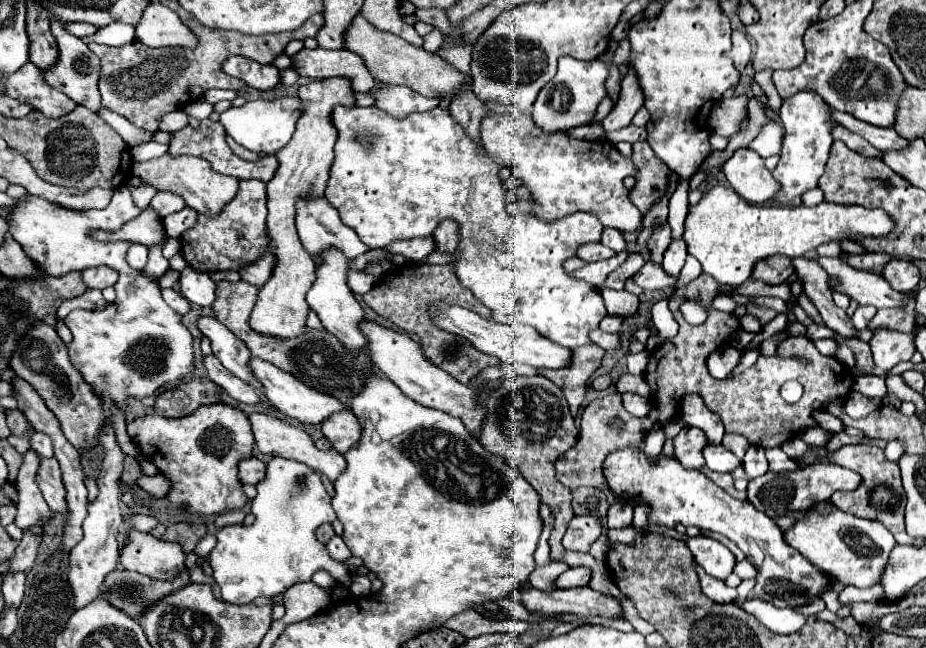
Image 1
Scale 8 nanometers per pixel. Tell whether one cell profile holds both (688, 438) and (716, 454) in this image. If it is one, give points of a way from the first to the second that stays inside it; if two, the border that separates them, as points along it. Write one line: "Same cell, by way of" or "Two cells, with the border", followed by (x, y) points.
Two cells, with the border (705, 466), (704, 450), (705, 447), (707, 447), (707, 445), (710, 444)

